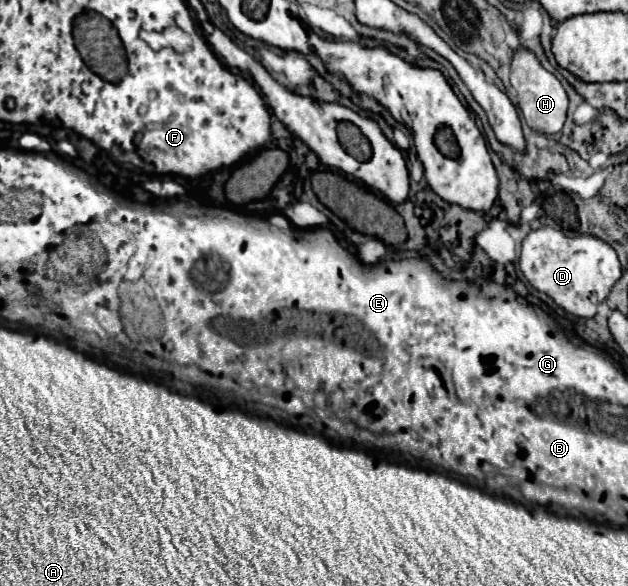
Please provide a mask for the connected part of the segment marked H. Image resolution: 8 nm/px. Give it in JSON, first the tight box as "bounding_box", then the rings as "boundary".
{"bounding_box":[511,49,569,135],"boundary":[[[521,49],[515,53],[515,59],[511,63],[511,87],[517,91],[519,109],[525,117],[527,125],[533,131],[539,131],[545,135],[553,135],[553,133],[561,131],[561,127],[565,123],[565,115],[567,115],[567,105],[569,105],[567,93],[565,93],[563,85],[559,83],[559,79],[555,75],[551,75],[549,71],[545,71],[531,51]]]}

